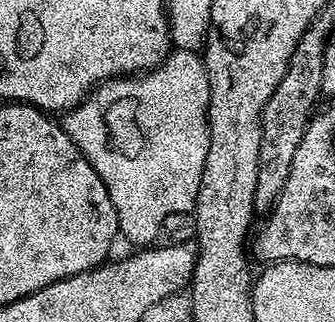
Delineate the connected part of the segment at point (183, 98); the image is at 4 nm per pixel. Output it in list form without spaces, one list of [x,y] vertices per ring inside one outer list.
[[[174,48],[165,62],[156,69],[150,69],[148,73],[140,75],[122,75],[114,77],[111,81],[103,81],[80,105],[68,110],[63,117],[63,128],[67,136],[79,147],[79,151],[95,167],[99,179],[103,179],[103,187],[107,187],[107,195],[111,195],[111,203],[115,207],[117,216],[117,227],[122,238],[134,241],[134,246],[145,247],[156,242],[157,236],[161,233],[161,228],[165,225],[168,217],[173,217],[176,213],[194,212],[199,195],[199,179],[203,175],[203,163],[207,159],[207,147],[209,146],[209,76],[205,70],[205,63],[200,52],[191,49]]]

